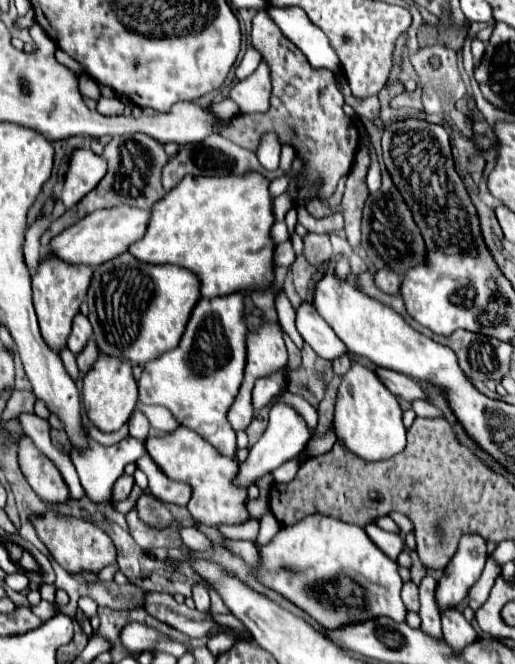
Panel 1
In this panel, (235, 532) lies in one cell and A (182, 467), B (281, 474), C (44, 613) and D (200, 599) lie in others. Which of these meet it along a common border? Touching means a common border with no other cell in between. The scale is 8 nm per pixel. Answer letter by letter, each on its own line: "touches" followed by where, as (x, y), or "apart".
A: touches (232, 524)
B: apart
C: apart
D: apart

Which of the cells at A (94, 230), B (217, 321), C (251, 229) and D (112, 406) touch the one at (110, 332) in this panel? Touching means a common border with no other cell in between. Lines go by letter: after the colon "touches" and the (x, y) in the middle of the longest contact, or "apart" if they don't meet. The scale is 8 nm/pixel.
A: touches (110, 259)
B: touches (180, 337)
C: touches (172, 264)
D: touches (117, 359)

